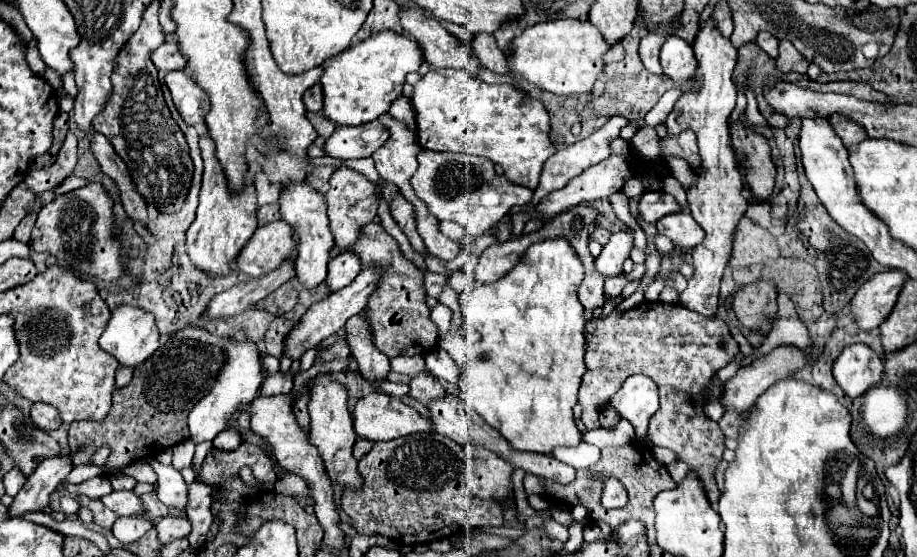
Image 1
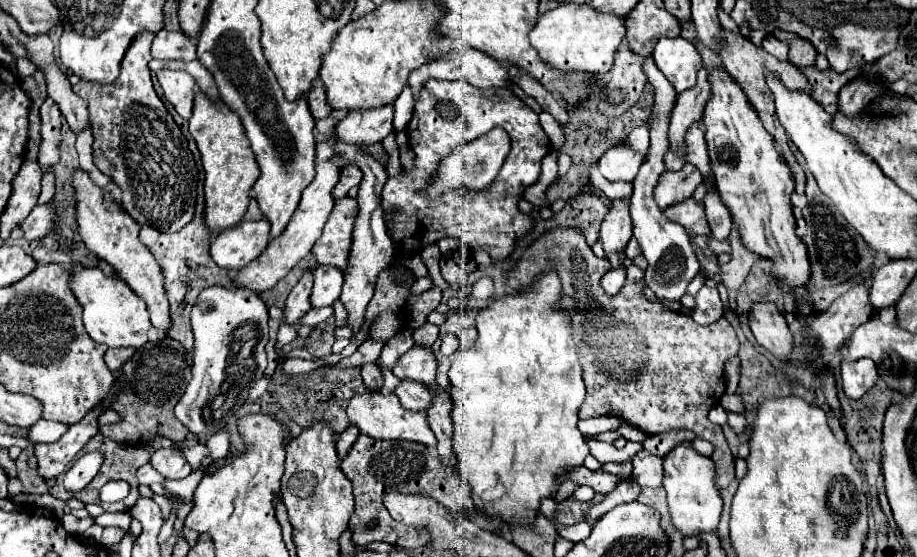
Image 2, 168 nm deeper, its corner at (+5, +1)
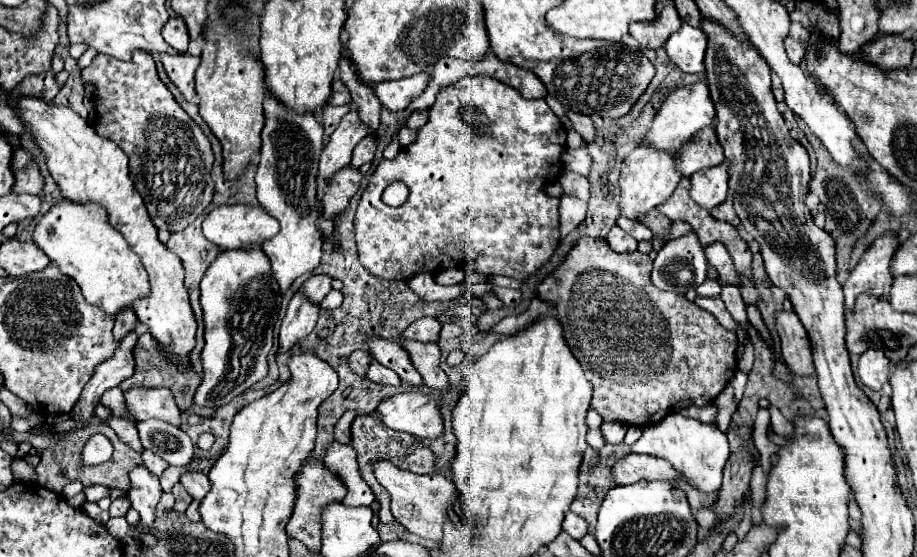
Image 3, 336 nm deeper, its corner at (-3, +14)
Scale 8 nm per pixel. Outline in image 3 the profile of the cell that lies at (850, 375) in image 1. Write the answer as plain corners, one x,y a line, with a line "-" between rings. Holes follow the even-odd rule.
866,350
858,362
858,376
868,388
882,390
888,382
888,364
890,360
880,350

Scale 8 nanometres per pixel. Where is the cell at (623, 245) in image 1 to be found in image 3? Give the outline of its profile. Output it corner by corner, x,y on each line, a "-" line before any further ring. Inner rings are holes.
636,148
622,164
620,214
626,218
638,218
638,214
660,206
664,200
668,200
668,196
672,196
680,178
680,172
676,172
676,156
656,152
656,148

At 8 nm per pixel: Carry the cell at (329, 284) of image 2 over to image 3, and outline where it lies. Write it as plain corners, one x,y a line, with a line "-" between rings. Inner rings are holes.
314,274
310,276
302,286
300,286
300,292
306,296
306,298
312,298
314,304
320,304
324,300
324,296
332,290
330,286
332,278
326,276
326,274

